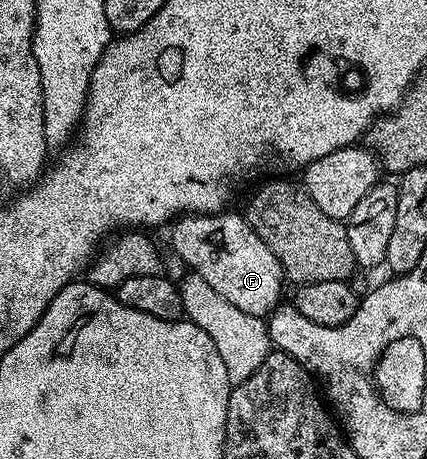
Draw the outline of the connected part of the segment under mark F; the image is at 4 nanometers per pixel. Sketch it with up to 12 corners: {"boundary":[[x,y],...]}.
{"boundary":[[240,213],[186,214],[173,250],[217,298],[265,318],[281,265]]}

